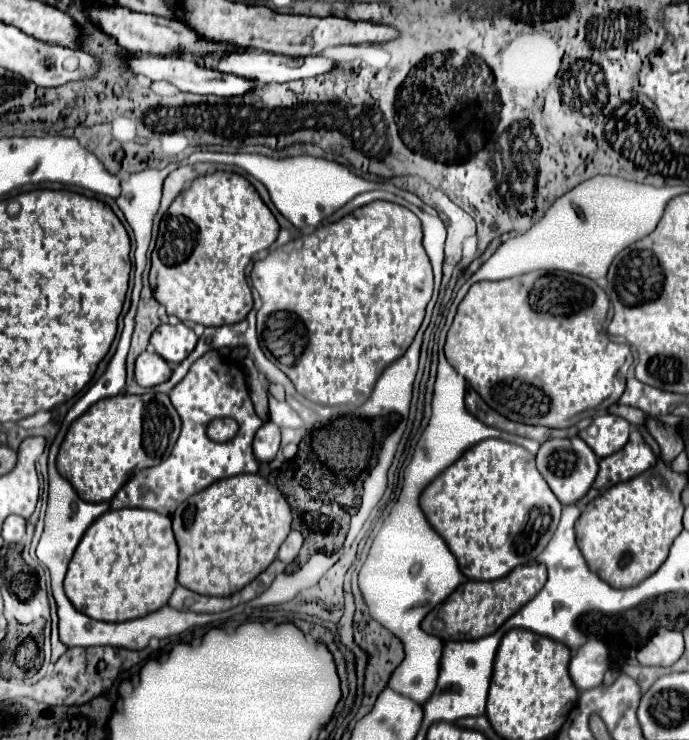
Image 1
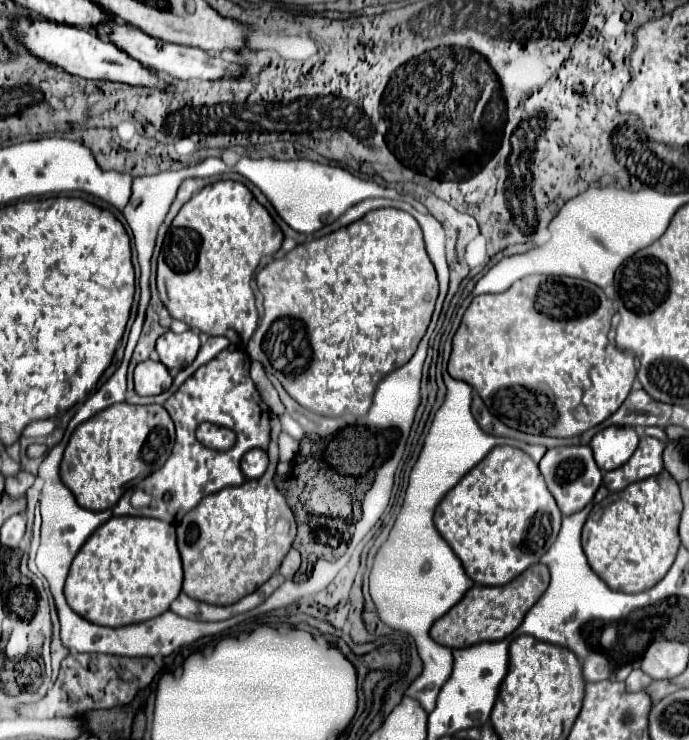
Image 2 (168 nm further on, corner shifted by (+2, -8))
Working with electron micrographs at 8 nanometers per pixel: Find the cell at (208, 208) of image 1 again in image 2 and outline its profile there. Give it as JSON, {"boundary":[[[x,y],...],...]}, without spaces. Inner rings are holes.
{"boundary":[[[218,181],[196,193],[176,215],[158,257],[158,279],[166,283],[170,315],[206,335],[222,335],[238,347],[246,347],[258,325],[256,299],[250,287],[252,273],[262,257],[274,255],[282,247],[282,229],[270,213],[254,199],[250,189],[238,181]]]}

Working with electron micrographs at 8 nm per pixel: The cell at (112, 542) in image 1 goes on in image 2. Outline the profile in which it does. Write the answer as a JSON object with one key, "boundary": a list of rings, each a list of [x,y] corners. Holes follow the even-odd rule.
{"boundary":[[[112,517],[104,525],[100,525],[74,557],[64,587],[68,605],[80,617],[106,627],[122,627],[158,617],[164,611],[168,611],[170,603],[178,597],[180,591],[182,591],[182,561],[176,547],[174,525],[150,517]]]}

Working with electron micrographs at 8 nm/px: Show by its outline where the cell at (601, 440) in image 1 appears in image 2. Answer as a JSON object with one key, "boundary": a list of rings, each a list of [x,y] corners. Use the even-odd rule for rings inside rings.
{"boundary":[[[608,427],[590,441],[594,459],[602,471],[622,467],[638,447],[638,433],[634,427]]]}

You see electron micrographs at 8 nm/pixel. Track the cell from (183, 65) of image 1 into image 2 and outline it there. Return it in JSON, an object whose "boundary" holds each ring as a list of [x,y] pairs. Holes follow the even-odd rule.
{"boundary":[[[18,15],[12,21],[12,37],[34,57],[60,67],[62,71],[70,75],[78,75],[84,79],[108,79],[108,81],[120,81],[128,85],[144,85],[152,89],[166,89],[168,83],[158,79],[154,73],[150,73],[144,65],[130,59],[124,51],[120,51],[114,43],[98,39],[94,33],[86,29],[78,29],[74,25],[66,23],[54,23],[44,17],[34,15]]]}

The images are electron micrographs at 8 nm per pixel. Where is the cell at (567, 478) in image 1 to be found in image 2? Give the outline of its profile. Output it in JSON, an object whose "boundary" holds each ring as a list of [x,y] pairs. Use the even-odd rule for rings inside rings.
{"boundary":[[[572,445],[572,447],[554,447],[548,449],[540,461],[540,471],[546,479],[550,493],[554,495],[560,511],[564,515],[572,515],[584,509],[596,495],[598,487],[602,485],[602,471],[594,461],[590,445]]]}

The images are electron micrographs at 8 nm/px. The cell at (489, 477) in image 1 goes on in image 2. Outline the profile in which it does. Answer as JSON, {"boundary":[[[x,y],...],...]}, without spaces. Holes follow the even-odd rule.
{"boundary":[[[494,447],[452,491],[446,493],[434,515],[436,529],[460,557],[468,577],[478,585],[506,585],[524,569],[538,563],[554,543],[562,513],[548,491],[538,465],[528,453],[516,447]]]}

